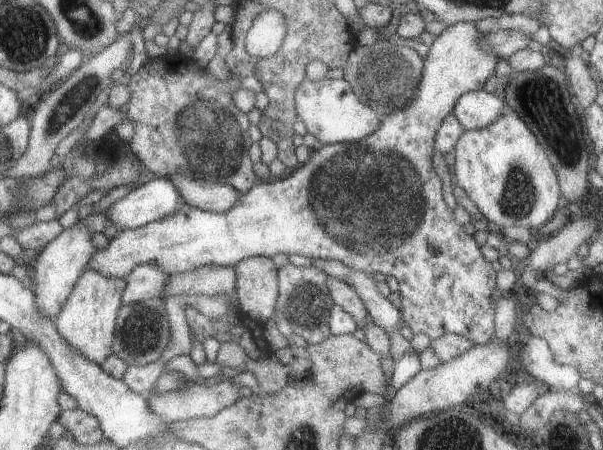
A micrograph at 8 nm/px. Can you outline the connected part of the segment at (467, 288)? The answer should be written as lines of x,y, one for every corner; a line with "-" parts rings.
457,22
446,26
444,30
433,39
433,42
427,50
427,55
423,58
423,69
419,76
418,86
415,93
411,98
411,103
404,104
403,107
395,108
395,111
380,114
379,127
359,141
351,143
336,143
336,144
323,144
321,148
310,150
309,159
304,163
297,165
292,171
288,171
283,177
276,180
267,179
256,182
249,191
240,194
235,203
223,212
212,212
209,210
200,210
185,202
181,203
181,207
177,207
175,213
167,215
158,220
151,220
149,223
136,227
135,229
122,229
118,230
116,235
109,241
106,241
105,247
94,251
91,259
87,261
83,271
95,271
99,275
105,277
118,277
123,279
134,267
142,263
149,263
159,267
165,275
173,275
183,273
186,271
194,270
196,267
201,266
215,266
215,267
233,267
238,261
251,256
265,256
273,257
277,254
285,255
303,255
312,259
330,259
339,261
345,267
351,267
355,271
364,271
365,273
382,273
383,275
391,275
398,283
398,293
400,297
399,313
402,319
402,325
409,328
412,334
423,333
430,341
441,337
443,334
457,334
469,339
473,344
485,343
493,336
493,307
491,302
491,291
496,287
496,271
493,270
491,263
485,261
479,252
479,246
473,239
472,235
467,235
463,230
463,225
457,223
452,215
452,210
445,205
442,197
442,183
435,170
433,169
431,158
434,154
434,137
439,127
439,124
451,114
455,101
468,91
475,91
482,89
483,83
486,79
494,73
493,69
497,63
497,55
493,55
487,51
485,47
479,45
479,37
483,33
477,31
474,22

